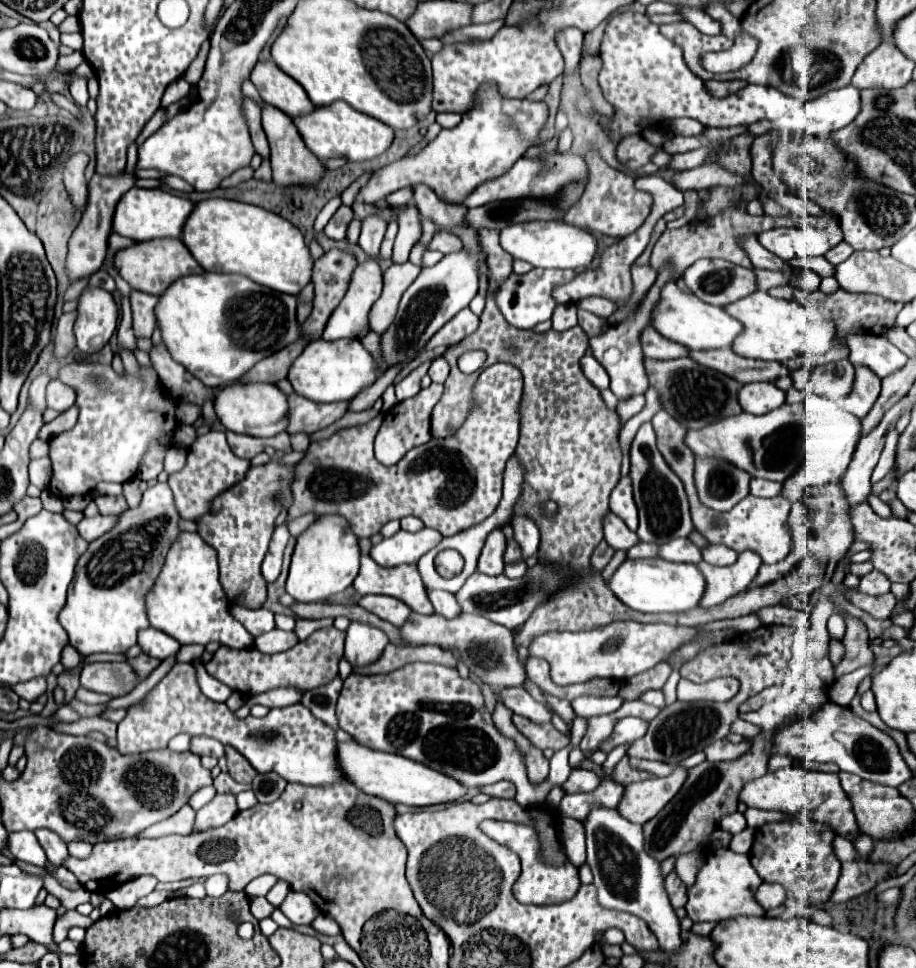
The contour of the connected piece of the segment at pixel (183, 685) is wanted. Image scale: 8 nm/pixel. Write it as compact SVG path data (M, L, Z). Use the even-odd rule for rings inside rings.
M174 664L172 670L146 695L146 699L130 707L126 718L118 726L116 748L122 754L166 748L180 732L218 738L222 744L230 744L240 750L240 754L244 754L258 772L264 774L274 770L288 782L300 782L306 786L348 782L338 762L336 730L320 722L320 718L316 718L306 706L290 704L286 708L272 708L264 718L246 716L238 720L226 704L212 702L200 692L192 664Z

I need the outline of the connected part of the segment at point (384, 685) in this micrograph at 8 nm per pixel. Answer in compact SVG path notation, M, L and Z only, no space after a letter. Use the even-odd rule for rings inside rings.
M414 662L388 674L350 674L344 680L344 688L336 704L336 718L338 726L360 744L372 750L394 752L416 762L424 762L426 766L464 782L468 788L512 780L520 792L522 808L544 802L554 784L568 780L572 772L568 752L580 744L588 728L587 719L576 716L569 745L555 752L549 760L551 771L546 782L534 786L528 782L524 756L516 742L496 730L492 714L484 706L480 686L472 678L462 678L456 668Z

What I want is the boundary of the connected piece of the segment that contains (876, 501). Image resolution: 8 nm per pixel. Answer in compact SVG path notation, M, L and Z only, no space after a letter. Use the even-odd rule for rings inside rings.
M870 494L868 504L870 504L870 506L872 506L872 510L874 510L878 516L882 516L882 518L892 518L892 516L894 516L894 514L892 514L890 504L882 502L882 500L878 498L878 496L874 496L874 494Z

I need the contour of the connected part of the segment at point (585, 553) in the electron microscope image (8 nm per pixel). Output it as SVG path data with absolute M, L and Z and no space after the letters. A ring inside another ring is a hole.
M480 230L484 250L488 250L488 270L490 286L486 296L486 308L480 316L480 326L464 342L450 346L444 358L450 364L450 376L444 382L444 394L432 412L432 436L444 438L454 434L462 426L470 410L470 392L480 372L462 374L456 360L466 350L484 350L488 360L482 368L496 362L508 362L520 368L524 376L524 394L520 402L520 442L516 454L524 458L528 474L524 476L524 498L516 506L516 514L530 514L542 534L540 540L540 560L556 562L560 566L576 566L582 570L588 566L590 556L598 542L602 540L602 520L610 512L608 498L616 482L620 480L620 416L610 410L600 390L582 374L580 358L588 350L588 336L580 326L566 332L548 330L536 334L532 330L518 330L510 326L496 304L492 302L492 290L512 272L512 256L508 256L500 242L496 230ZM554 500L558 504L558 514L554 520L540 514L540 504Z

